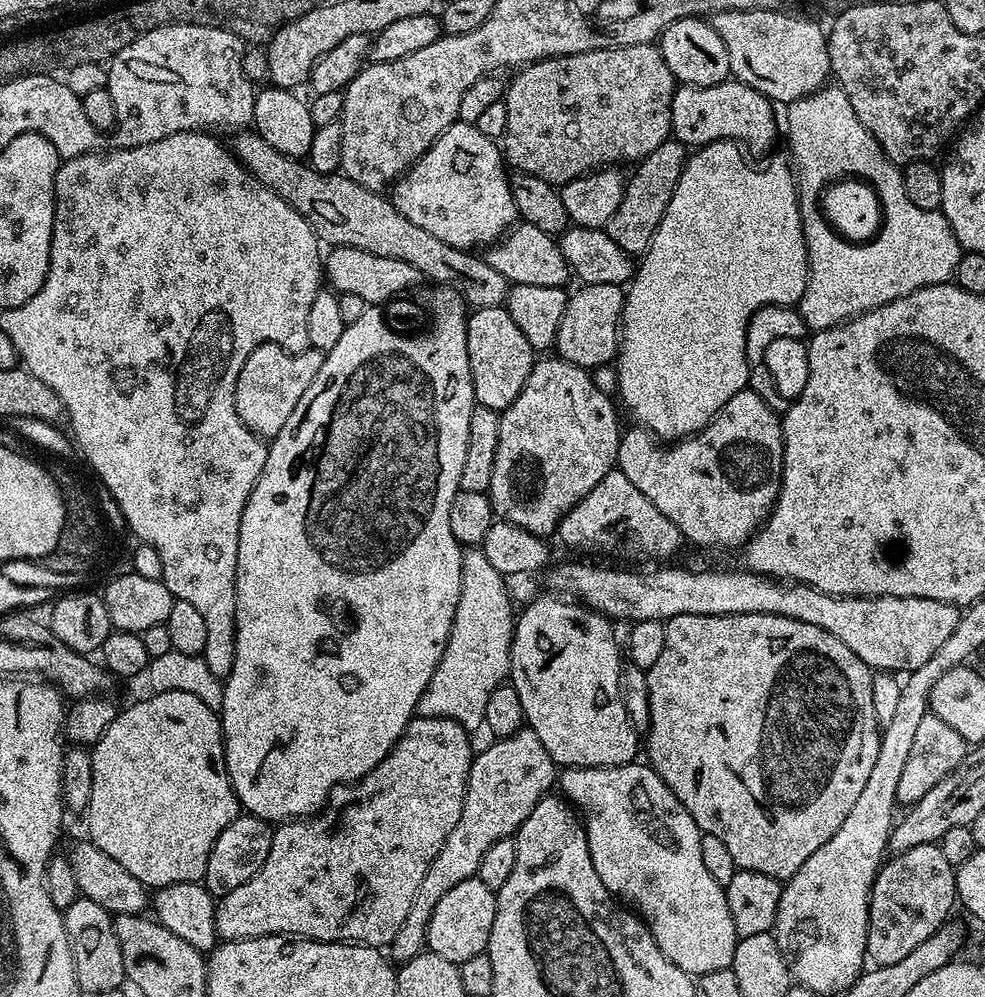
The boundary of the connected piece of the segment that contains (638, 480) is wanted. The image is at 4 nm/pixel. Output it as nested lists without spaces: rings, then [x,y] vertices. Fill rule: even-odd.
[[[746,387],[738,394],[734,394],[734,398],[730,398],[730,402],[726,402],[726,406],[722,406],[722,410],[718,410],[715,418],[701,432],[696,432],[693,436],[686,436],[682,440],[669,443],[667,446],[653,436],[647,428],[632,426],[629,432],[627,429],[621,435],[616,464],[618,470],[622,474],[626,474],[626,478],[630,478],[631,484],[638,486],[638,490],[642,490],[642,494],[646,494],[646,498],[650,498],[650,502],[654,502],[654,506],[658,506],[658,510],[662,510],[662,514],[666,514],[666,518],[670,518],[670,522],[674,522],[674,526],[678,526],[681,537],[687,543],[689,540],[690,543],[697,544],[700,548],[736,548],[736,550],[740,550],[752,539],[761,524],[768,519],[768,514],[776,505],[776,499],[780,493],[780,480],[784,476],[784,429],[782,420],[777,409],[771,408],[757,392],[752,391],[751,387]]]

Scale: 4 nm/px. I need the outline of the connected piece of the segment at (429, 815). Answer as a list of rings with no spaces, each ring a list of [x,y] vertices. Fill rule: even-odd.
[[[417,715],[406,726],[402,738],[366,774],[355,784],[341,786],[332,790],[326,807],[319,814],[311,818],[298,820],[285,820],[272,833],[270,842],[270,854],[266,854],[266,862],[250,882],[242,882],[238,890],[230,890],[224,896],[219,897],[216,905],[216,934],[221,941],[249,940],[252,936],[286,936],[289,938],[307,938],[309,940],[322,940],[325,942],[351,942],[354,944],[367,944],[370,948],[383,949],[391,945],[394,934],[402,930],[402,922],[406,922],[406,914],[410,914],[410,906],[414,906],[418,886],[422,886],[422,878],[426,878],[426,870],[430,870],[430,862],[438,858],[438,850],[446,846],[446,838],[450,838],[450,830],[458,826],[458,818],[462,818],[462,802],[466,798],[466,786],[468,775],[474,755],[474,747],[468,741],[469,729],[464,728],[450,718],[441,716]]]

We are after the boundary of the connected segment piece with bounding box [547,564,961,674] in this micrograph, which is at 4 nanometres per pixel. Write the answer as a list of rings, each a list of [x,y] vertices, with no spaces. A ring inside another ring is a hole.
[[[560,564],[547,573],[548,584],[553,593],[575,598],[581,604],[587,604],[596,612],[607,616],[613,622],[628,620],[662,620],[667,622],[678,614],[778,614],[786,618],[794,618],[802,622],[810,622],[810,626],[818,626],[834,638],[846,642],[862,662],[866,662],[873,670],[883,670],[893,674],[910,673],[918,670],[918,666],[926,666],[934,653],[946,643],[946,638],[954,634],[954,628],[960,621],[961,609],[954,604],[938,602],[934,598],[902,598],[901,596],[831,596],[819,592],[808,584],[785,582],[771,576],[760,576],[757,572],[739,570],[740,572],[684,572],[682,570],[664,570],[648,572],[643,576],[640,572],[618,572],[610,568],[594,568],[586,564]]]

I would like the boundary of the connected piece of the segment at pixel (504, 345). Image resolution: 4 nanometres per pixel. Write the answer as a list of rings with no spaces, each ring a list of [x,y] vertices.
[[[507,307],[478,308],[468,316],[466,350],[476,403],[495,412],[503,412],[514,398],[518,398],[526,378],[530,378],[534,363],[530,342],[526,342],[514,318],[510,318]]]

